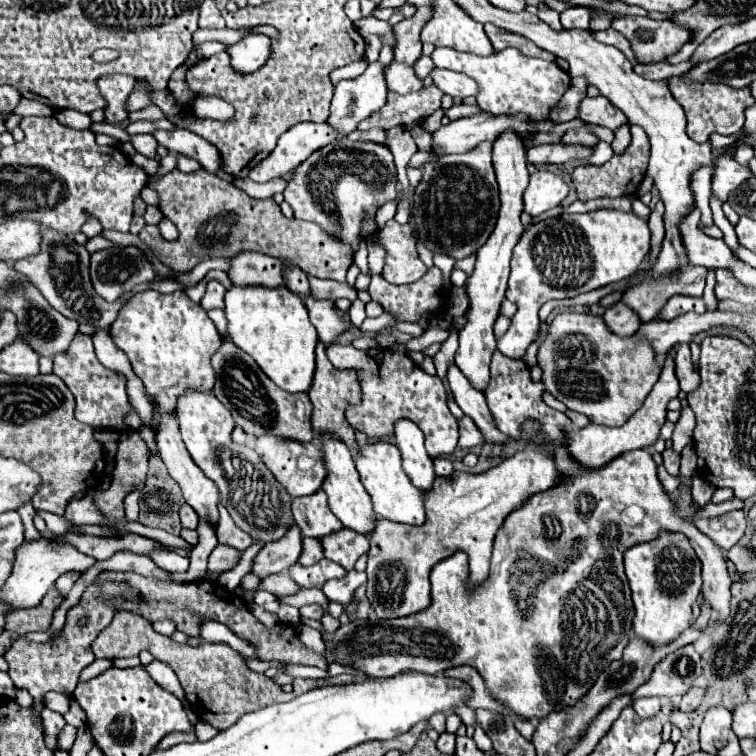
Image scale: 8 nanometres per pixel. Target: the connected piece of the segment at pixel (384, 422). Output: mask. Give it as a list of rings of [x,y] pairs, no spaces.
[[[341,346],[341,350],[327,348],[327,358],[339,370],[355,370],[359,372],[361,384],[361,404],[347,406],[345,418],[353,426],[353,430],[363,432],[367,438],[383,440],[393,434],[395,422],[407,418],[415,422],[425,434],[425,448],[431,458],[449,456],[455,450],[455,438],[459,436],[457,420],[447,408],[447,392],[443,382],[437,376],[429,376],[423,372],[407,354],[393,350],[357,350],[349,346]]]

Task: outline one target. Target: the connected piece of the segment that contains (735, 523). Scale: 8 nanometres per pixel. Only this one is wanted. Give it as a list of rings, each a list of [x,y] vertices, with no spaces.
[[[741,510],[717,518],[693,518],[693,524],[723,550],[735,546],[745,534],[745,514]]]

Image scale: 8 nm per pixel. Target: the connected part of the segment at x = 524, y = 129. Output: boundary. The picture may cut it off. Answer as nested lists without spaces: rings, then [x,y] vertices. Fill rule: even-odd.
[[[479,112],[479,114],[467,116],[467,118],[453,120],[451,124],[441,126],[437,132],[433,132],[433,150],[431,150],[431,154],[437,156],[437,154],[467,152],[467,150],[475,148],[481,142],[495,142],[505,130],[515,132],[523,140],[523,144],[527,140],[527,136],[531,136],[531,134],[537,132],[537,128],[533,126],[533,118],[529,118],[529,114],[523,114],[521,112],[521,114],[515,114],[515,116],[491,116],[487,112]]]

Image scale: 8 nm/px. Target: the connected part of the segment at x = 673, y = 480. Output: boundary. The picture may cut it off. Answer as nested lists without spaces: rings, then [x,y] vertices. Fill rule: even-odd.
[[[659,466],[659,480],[663,484],[663,488],[667,490],[667,494],[673,494],[679,486],[681,486],[681,480],[677,476],[671,476],[667,474],[667,470],[663,466]]]

